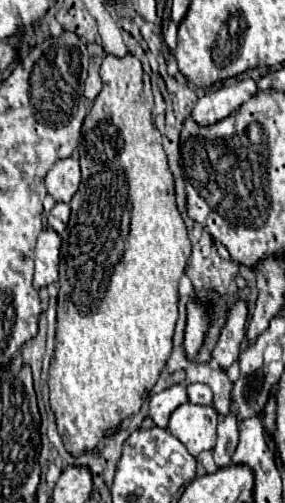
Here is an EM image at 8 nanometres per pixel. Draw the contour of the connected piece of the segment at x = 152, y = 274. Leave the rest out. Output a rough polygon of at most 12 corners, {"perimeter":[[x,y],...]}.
{"perimeter":[[106,55],[60,249],[66,449],[140,411],[191,242],[136,55]]}

